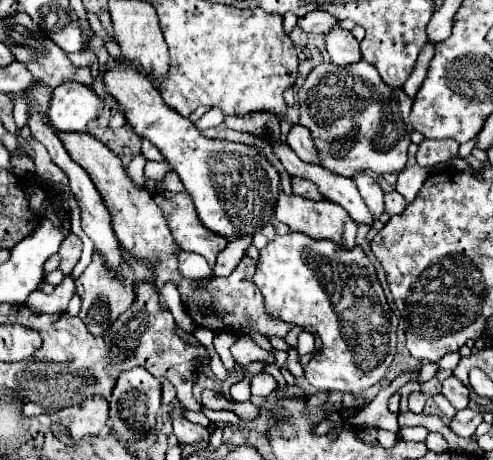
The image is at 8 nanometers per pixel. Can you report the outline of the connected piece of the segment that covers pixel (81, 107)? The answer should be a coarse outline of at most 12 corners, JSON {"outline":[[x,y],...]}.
{"outline":[[82,83],[52,91],[54,131],[82,133],[104,99]]}

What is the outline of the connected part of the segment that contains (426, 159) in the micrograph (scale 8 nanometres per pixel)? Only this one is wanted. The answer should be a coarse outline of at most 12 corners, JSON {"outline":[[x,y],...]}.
{"outline":[[424,139],[416,161],[434,167],[458,155],[454,139]]}

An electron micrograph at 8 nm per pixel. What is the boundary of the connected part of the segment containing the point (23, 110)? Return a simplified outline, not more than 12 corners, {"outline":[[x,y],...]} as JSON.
{"outline":[[10,95],[18,127],[26,125],[28,105],[22,95]]}

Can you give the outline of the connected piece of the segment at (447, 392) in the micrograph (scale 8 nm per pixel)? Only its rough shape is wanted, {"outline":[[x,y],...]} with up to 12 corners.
{"outline":[[454,375],[444,379],[442,395],[454,409],[468,407],[468,389]]}

